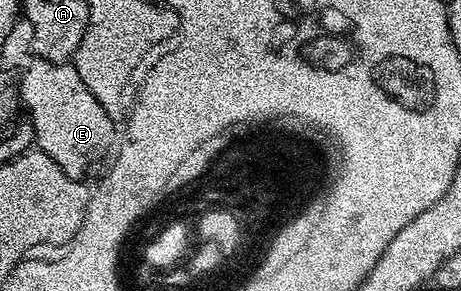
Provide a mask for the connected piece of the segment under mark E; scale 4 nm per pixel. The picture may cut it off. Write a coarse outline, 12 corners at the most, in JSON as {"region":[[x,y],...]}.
{"region":[[45,63],[20,77],[35,148],[84,181],[118,125]]}

